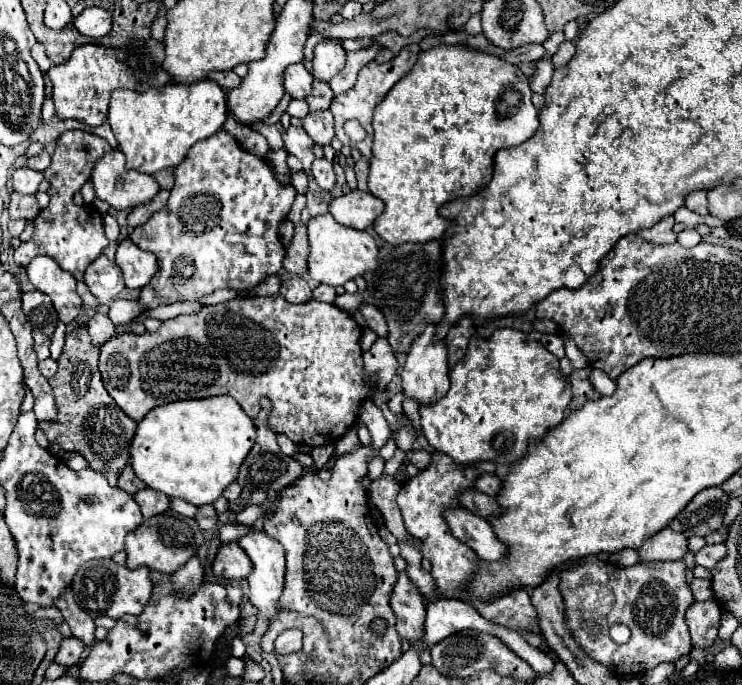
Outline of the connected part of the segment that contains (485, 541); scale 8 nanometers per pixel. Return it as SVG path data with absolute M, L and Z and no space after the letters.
M466 508L458 510L448 510L446 512L446 522L454 536L474 548L474 552L484 560L484 562L500 562L508 554L508 546L498 540L494 534L490 522L482 520L480 516L468 512Z

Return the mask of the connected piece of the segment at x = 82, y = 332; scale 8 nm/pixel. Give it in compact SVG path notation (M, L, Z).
M70 328L66 336L64 352L58 358L58 372L48 380L54 390L58 418L54 422L38 422L38 428L52 444L58 444L62 450L82 454L94 472L104 474L110 486L116 486L116 460L118 454L128 454L130 442L134 440L136 422L128 418L106 392L98 372L100 348L90 342L86 328Z

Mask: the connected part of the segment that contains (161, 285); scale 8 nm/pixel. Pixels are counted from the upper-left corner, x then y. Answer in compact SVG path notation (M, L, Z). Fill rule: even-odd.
M220 130L218 134L194 144L188 156L176 168L174 176L176 182L168 204L154 212L144 226L134 228L130 234L134 244L152 252L158 260L154 278L140 290L136 300L140 306L156 308L182 300L198 300L222 288L238 292L250 290L282 268L286 248L280 242L280 224L290 212L296 190L292 184L280 184L276 172L264 158L246 152L230 132Z

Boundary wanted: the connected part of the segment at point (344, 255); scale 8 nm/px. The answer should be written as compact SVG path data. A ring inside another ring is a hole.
M330 214L310 218L308 240L310 240L308 274L320 284L328 284L334 288L344 286L348 280L356 280L366 272L376 270L378 266L378 246L374 238L368 232L360 232L338 224Z

